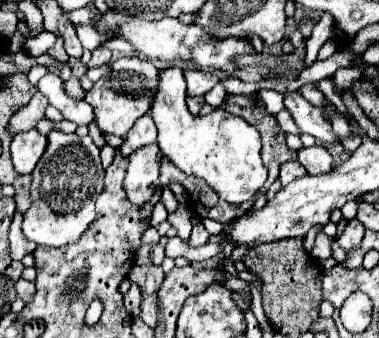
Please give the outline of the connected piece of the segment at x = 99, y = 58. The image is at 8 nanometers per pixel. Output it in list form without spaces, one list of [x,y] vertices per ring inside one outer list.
[[[97,48],[95,52],[93,52],[93,56],[91,56],[91,60],[89,60],[89,68],[99,68],[99,66],[103,66],[103,64],[109,64],[111,62],[111,58],[113,58],[113,54],[111,54],[111,50],[105,50],[105,48]]]

